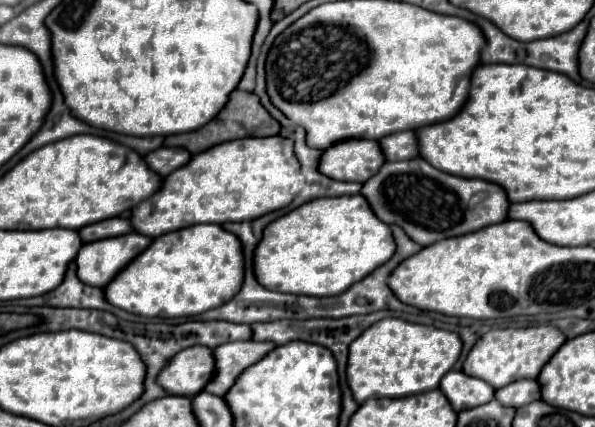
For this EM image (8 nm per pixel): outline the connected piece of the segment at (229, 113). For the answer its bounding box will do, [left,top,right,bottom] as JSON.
[164,91,280,153]

